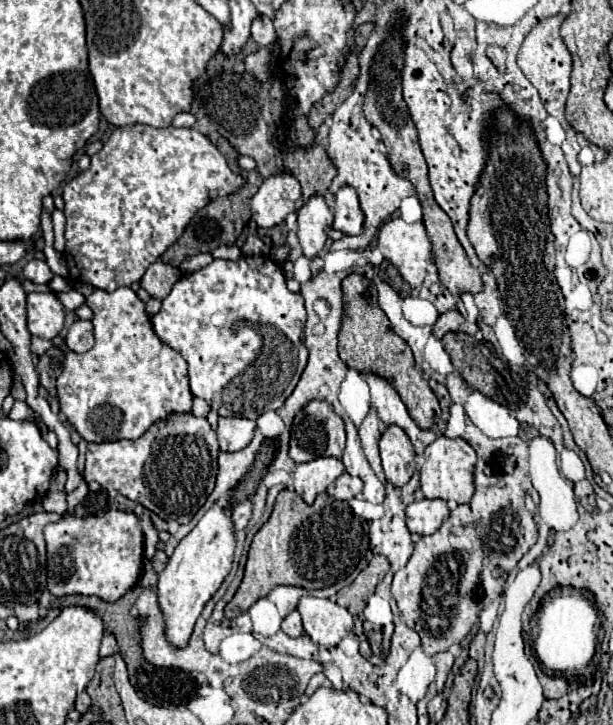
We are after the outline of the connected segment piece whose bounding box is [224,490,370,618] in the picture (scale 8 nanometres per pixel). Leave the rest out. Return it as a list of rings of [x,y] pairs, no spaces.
[[[282,490],[276,498],[270,520],[252,540],[244,580],[234,598],[226,604],[224,614],[228,618],[236,618],[248,612],[258,598],[264,598],[280,584],[308,590],[332,586],[356,570],[356,566],[366,558],[370,548],[368,544],[368,524],[352,512],[348,502],[320,494],[316,502],[308,506],[294,490]]]

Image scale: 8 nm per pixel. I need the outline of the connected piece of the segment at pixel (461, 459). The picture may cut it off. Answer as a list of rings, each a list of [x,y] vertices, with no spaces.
[[[436,438],[424,452],[424,464],[420,468],[420,488],[426,498],[466,504],[474,496],[474,466],[476,452],[462,438]]]

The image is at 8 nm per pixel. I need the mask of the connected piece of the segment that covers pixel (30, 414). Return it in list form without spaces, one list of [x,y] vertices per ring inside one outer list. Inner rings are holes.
[[[16,400],[16,404],[10,410],[8,418],[12,418],[12,420],[28,420],[28,422],[40,422],[38,414],[26,402],[22,402],[22,400]]]

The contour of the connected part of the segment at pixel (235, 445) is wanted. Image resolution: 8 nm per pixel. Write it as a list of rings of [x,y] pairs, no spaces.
[[[218,418],[218,444],[222,452],[236,452],[250,444],[256,422],[248,418]]]

